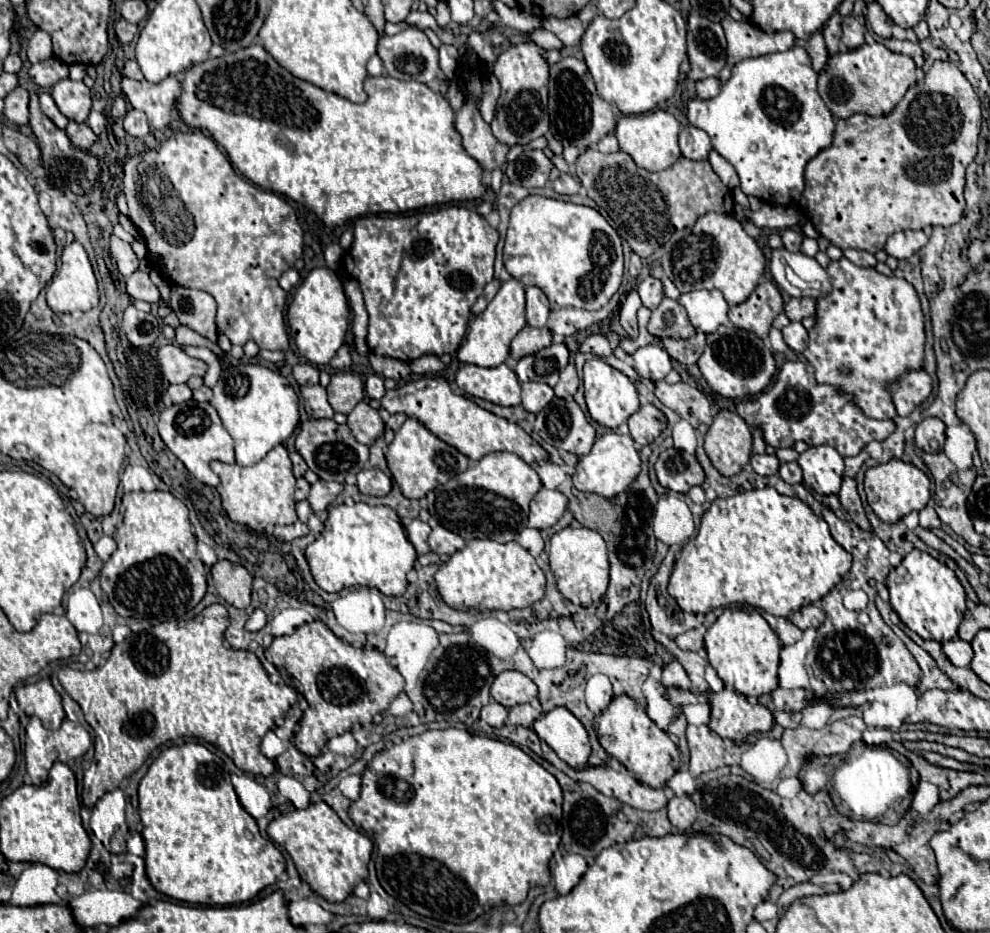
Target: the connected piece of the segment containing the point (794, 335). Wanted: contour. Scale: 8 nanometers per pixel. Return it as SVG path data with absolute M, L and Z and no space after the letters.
M789 323L783 327L783 339L795 353L801 353L807 347L807 331L801 323Z

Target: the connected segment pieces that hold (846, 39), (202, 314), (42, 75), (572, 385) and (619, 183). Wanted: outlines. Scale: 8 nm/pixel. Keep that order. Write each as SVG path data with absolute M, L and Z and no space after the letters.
M847 15L847 17L843 17L841 25L843 25L843 37L841 37L841 41L843 41L843 45L849 51L853 51L853 49L857 49L857 47L861 47L865 43L863 41L865 25L859 19L853 19L851 15Z
M171 287L171 309L179 317L181 325L197 331L199 335L217 341L217 327L215 327L215 299L199 289L185 289L185 287Z
M49 57L45 61L39 61L31 65L29 77L41 87L41 89L51 89L55 83L63 81L69 77L67 65L63 61L57 61L55 57Z
M569 363L569 365L563 369L563 373L561 373L561 377L559 377L559 383L553 387L553 391L555 391L557 397L565 399L565 397L569 397L569 395L575 395L577 385L579 385L579 379L577 379L575 365Z
M587 149L579 155L575 173L587 189L589 199L607 211L615 227L621 231L621 237L627 239L639 257L649 257L655 249L669 241L675 231L695 225L695 221L709 211L733 215L735 209L731 189L721 183L709 161L689 161L679 157L673 167L649 173L647 169L637 167L623 151L605 155L601 151Z

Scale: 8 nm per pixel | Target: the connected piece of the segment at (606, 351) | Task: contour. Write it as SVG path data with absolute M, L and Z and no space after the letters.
M589 335L585 339L585 343L581 345L581 351L583 353L595 353L597 357L603 357L603 359L613 353L607 337L603 337L603 335Z

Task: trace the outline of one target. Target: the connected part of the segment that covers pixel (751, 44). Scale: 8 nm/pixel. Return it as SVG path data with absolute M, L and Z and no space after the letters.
M725 17L723 21L723 29L727 35L727 53L729 53L729 65L719 73L719 81L721 85L729 79L731 67L745 59L745 57L757 57L757 55L765 55L765 53L775 53L775 51L785 51L787 47L795 47L801 45L805 41L795 39L789 31L775 31L775 33L767 33L759 27L753 29L751 23L737 23L731 17Z

